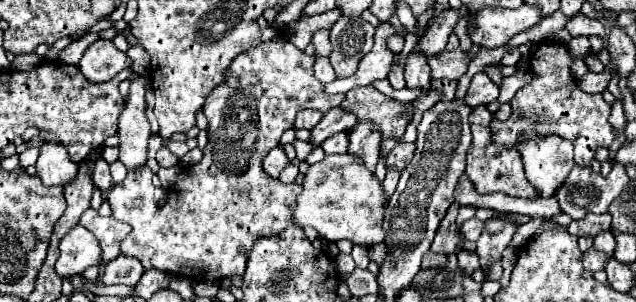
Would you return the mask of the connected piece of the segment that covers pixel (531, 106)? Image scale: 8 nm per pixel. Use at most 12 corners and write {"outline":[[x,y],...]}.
{"outline":[[541,42],[535,78],[491,122],[495,142],[559,134],[579,166],[615,134],[601,94],[579,90],[563,44]]}

